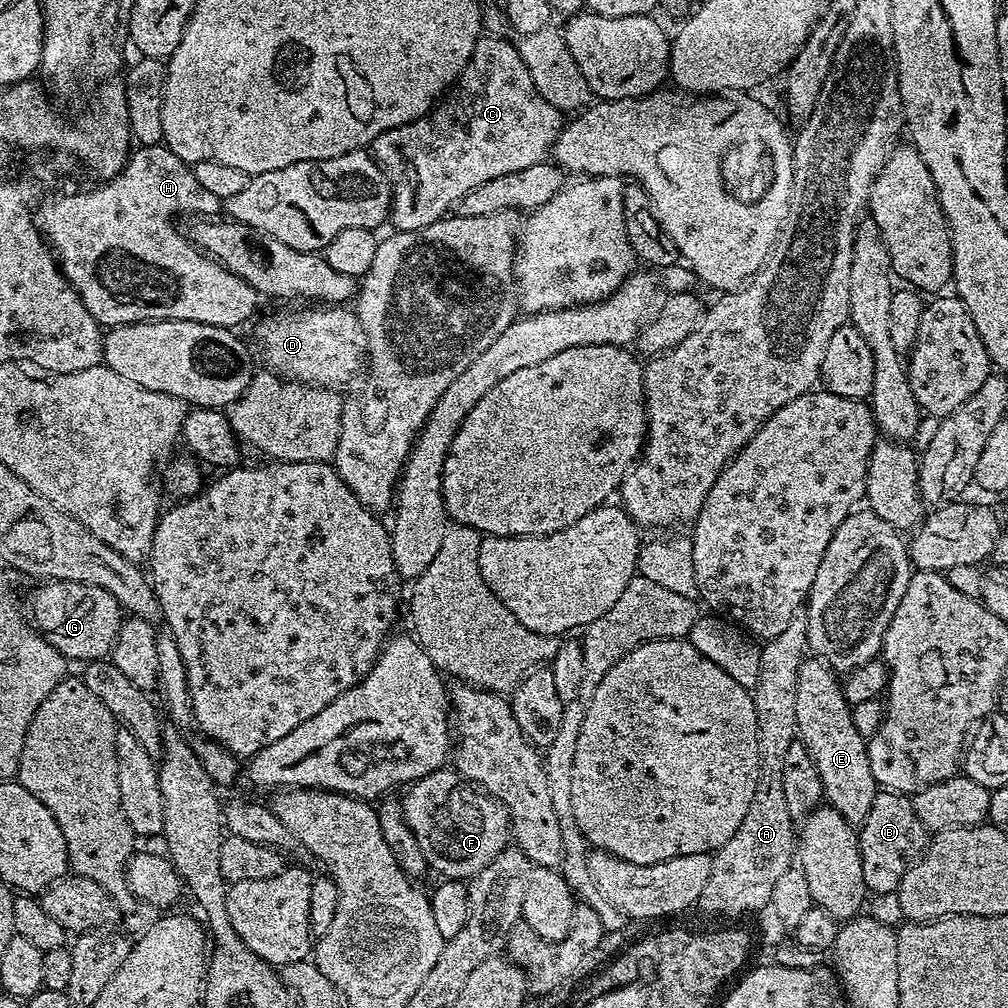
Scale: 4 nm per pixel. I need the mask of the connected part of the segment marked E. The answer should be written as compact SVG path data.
M805 658L797 671L797 724L799 743L806 746L810 758L820 775L820 781L824 787L824 800L846 818L853 826L863 824L866 814L870 814L870 806L874 804L874 798L878 791L878 785L874 774L870 770L870 758L865 736L856 729L852 722L850 705L844 697L844 689L837 673L819 658Z

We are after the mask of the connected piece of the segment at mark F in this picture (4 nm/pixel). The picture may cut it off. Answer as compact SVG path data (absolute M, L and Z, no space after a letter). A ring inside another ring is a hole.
M455 769L431 772L413 781L407 792L400 804L406 823L418 840L429 867L445 879L471 879L508 846L510 819L506 807L477 790L474 784L460 780Z

